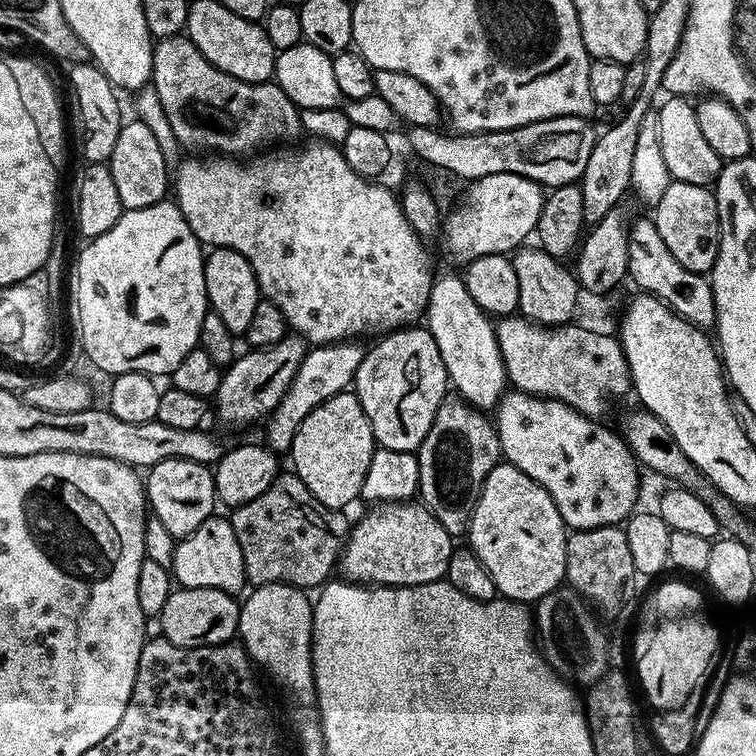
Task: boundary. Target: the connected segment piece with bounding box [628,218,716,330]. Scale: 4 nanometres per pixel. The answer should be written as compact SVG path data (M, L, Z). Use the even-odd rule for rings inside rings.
M648 218L631 225L628 233L628 276L640 287L637 289L641 293L656 296L689 324L705 330L715 329L716 307L711 279L703 272L686 270L686 266L670 254L666 242L662 242L662 234L658 234L655 219Z

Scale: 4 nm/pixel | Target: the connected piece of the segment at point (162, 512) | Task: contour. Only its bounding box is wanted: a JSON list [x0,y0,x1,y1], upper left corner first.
[146,458,218,538]

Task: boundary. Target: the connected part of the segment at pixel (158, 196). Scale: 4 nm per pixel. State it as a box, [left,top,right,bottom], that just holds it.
[110,118,170,210]

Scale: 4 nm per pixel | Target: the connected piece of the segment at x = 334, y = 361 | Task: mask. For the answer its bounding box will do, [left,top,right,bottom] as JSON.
[266,343,365,453]

